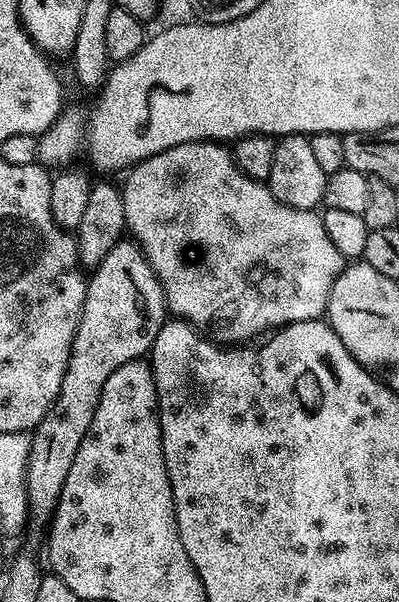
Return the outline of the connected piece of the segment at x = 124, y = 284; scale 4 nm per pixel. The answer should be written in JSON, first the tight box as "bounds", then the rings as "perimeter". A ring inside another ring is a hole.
{"bounds":[27,239,168,510],"perimeter":[[[121,239],[106,257],[93,268],[88,279],[86,299],[83,302],[82,317],[78,329],[75,330],[74,343],[71,345],[70,361],[67,362],[66,374],[62,379],[59,397],[46,413],[46,417],[32,432],[30,441],[30,457],[27,461],[27,497],[29,506],[33,509],[53,510],[61,497],[62,485],[74,454],[78,451],[81,439],[89,431],[90,422],[98,407],[102,387],[106,378],[124,364],[141,359],[151,352],[157,339],[158,331],[167,322],[168,310],[165,301],[165,291],[160,279],[149,265],[139,244],[130,239]]]}

